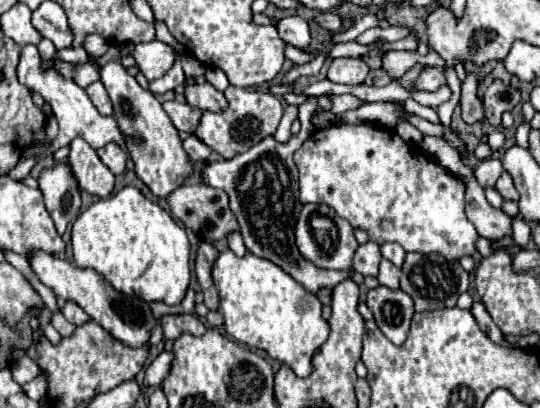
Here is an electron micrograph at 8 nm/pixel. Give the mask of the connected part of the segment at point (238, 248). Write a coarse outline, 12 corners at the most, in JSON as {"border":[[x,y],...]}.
{"border":[[240,233],[228,235],[228,245],[238,257],[248,253]]}

